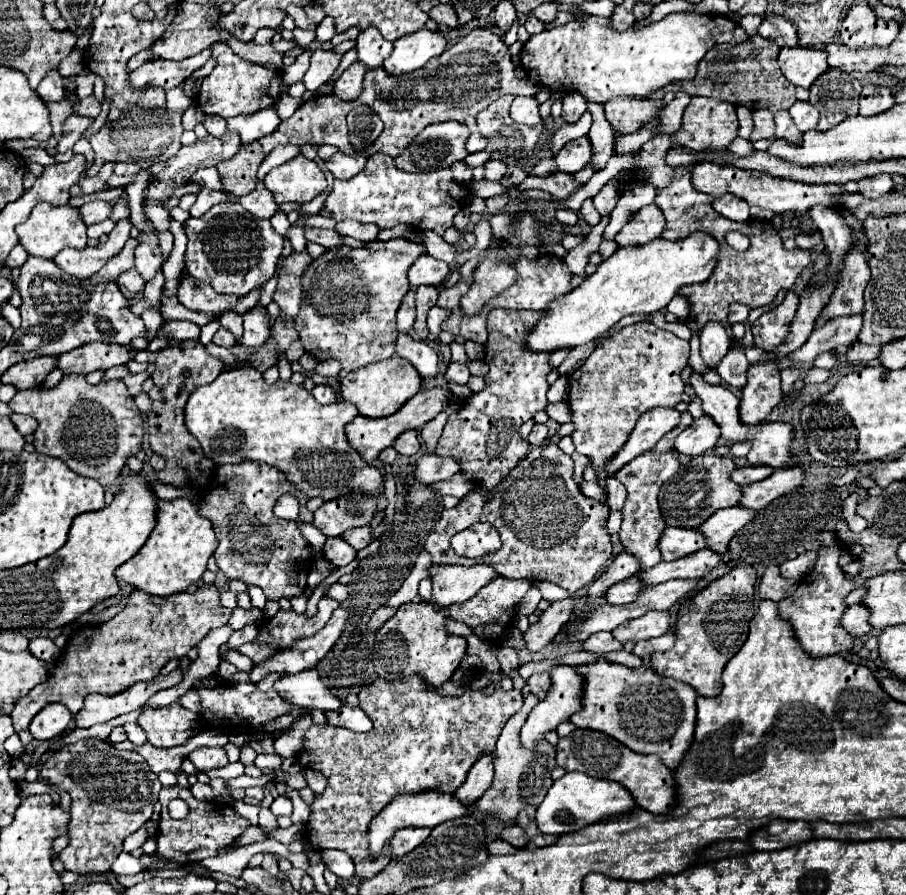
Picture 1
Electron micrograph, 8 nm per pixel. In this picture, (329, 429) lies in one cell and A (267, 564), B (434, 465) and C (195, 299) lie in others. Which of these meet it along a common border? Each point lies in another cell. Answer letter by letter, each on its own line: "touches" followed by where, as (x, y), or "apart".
A: touches (272, 467)
B: apart
C: apart

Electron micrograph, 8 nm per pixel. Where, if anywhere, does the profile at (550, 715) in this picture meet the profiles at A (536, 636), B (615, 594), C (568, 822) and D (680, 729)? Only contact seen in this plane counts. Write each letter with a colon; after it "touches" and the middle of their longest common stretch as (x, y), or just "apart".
A: apart
B: apart
C: apart
D: touches (581, 693)

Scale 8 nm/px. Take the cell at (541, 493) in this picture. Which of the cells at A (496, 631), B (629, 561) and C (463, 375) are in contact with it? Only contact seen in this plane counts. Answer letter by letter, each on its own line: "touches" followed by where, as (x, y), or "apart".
A: touches (515, 578)
B: touches (598, 574)
C: apart

